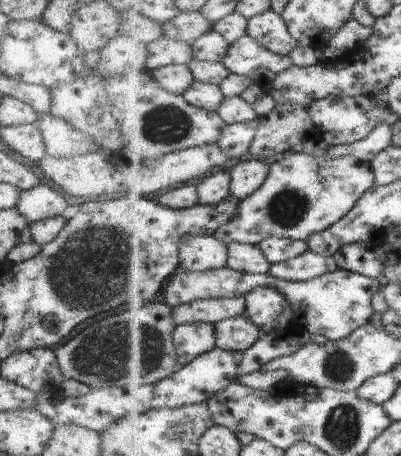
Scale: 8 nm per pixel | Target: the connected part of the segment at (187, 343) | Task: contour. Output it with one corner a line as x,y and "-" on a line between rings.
202,322
179,325
175,329
175,344
183,367
218,347
216,326

